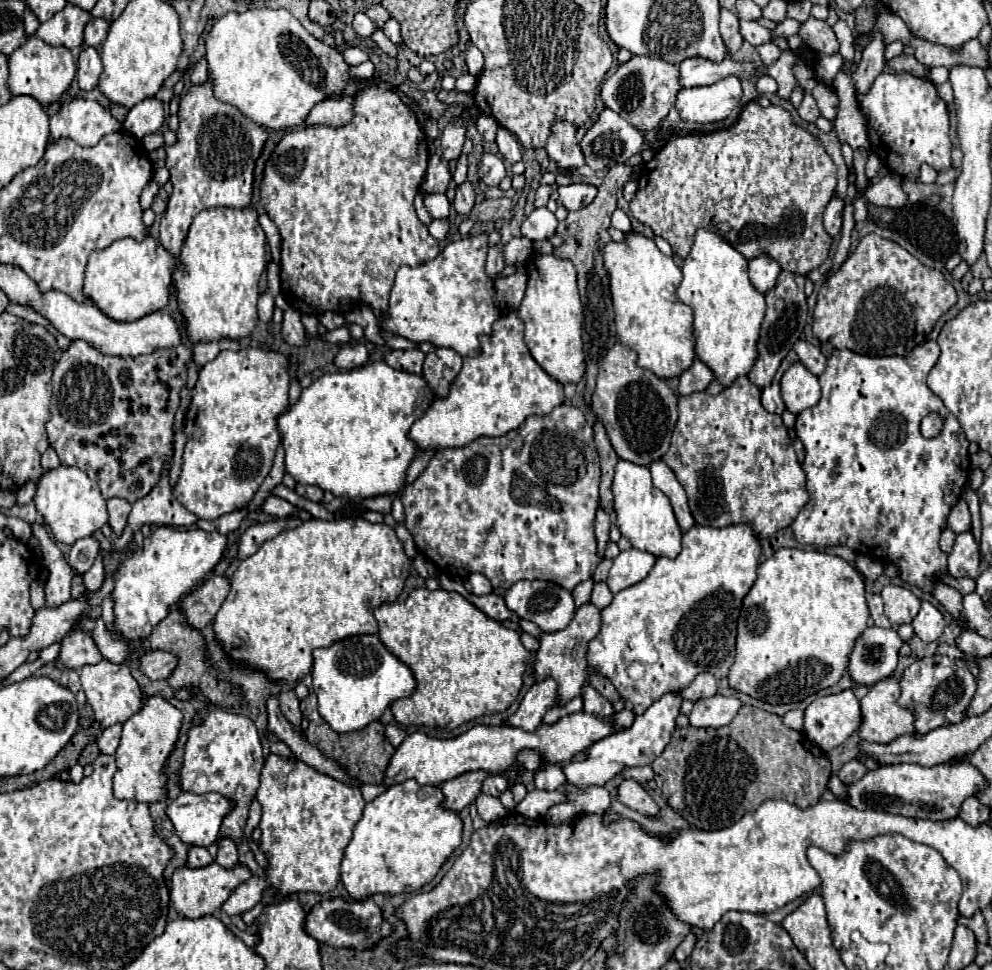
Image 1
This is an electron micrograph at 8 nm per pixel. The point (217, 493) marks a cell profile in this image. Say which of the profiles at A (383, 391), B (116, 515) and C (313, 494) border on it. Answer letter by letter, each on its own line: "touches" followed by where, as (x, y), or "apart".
A: touches (276, 424)
B: apart
C: apart

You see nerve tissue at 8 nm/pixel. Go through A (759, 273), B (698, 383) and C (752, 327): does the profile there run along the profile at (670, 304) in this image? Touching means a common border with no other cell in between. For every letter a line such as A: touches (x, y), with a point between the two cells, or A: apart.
A: apart
B: touches (687, 368)
C: touches (689, 307)

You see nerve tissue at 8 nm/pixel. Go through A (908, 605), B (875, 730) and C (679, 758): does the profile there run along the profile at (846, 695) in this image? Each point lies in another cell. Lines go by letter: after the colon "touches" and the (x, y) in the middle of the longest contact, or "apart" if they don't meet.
A: apart
B: touches (861, 716)
C: touches (813, 742)

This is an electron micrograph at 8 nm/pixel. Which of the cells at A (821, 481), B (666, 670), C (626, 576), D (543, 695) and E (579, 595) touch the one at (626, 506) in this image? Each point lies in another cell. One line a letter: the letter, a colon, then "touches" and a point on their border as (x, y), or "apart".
A: apart
B: touches (677, 554)
C: touches (645, 551)
D: apart
E: apart

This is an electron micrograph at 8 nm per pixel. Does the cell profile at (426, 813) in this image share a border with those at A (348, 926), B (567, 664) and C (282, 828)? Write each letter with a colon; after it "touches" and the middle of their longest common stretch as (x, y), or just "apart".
A: touches (360, 899)
B: apart
C: touches (349, 842)

